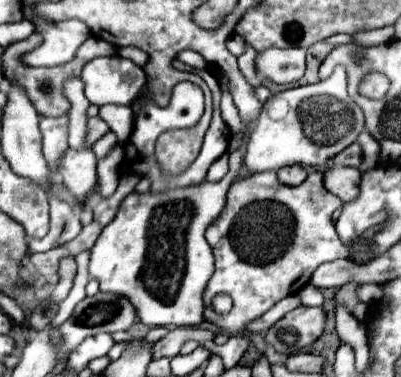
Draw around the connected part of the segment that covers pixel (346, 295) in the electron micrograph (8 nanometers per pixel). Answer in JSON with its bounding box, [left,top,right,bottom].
[335,284,359,310]

